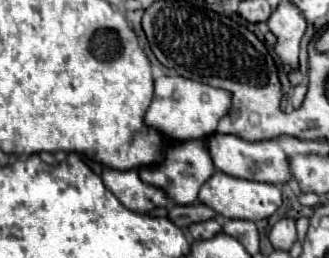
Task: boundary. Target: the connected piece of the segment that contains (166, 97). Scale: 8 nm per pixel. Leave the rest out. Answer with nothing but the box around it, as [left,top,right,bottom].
[146,75,232,141]

